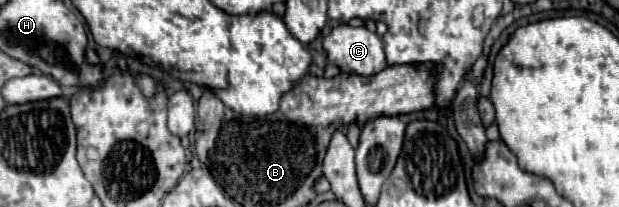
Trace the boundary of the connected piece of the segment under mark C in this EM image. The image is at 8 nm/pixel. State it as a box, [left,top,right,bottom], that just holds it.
[323,24,387,76]

